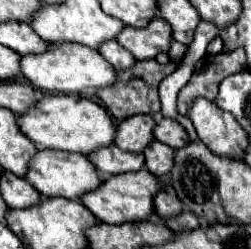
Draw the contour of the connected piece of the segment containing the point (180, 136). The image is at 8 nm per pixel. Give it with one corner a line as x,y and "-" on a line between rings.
161,119
155,127
155,139
169,145
169,147
173,147
173,149
185,147
187,143
191,143
189,133
175,119

